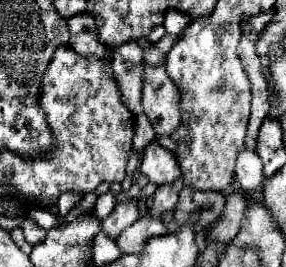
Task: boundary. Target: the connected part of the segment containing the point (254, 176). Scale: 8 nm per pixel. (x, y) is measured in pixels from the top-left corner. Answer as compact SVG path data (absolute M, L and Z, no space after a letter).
M242 149L238 155L238 161L236 161L234 177L236 177L238 185L242 187L242 191L246 191L246 193L258 191L266 179L260 157L248 149Z

